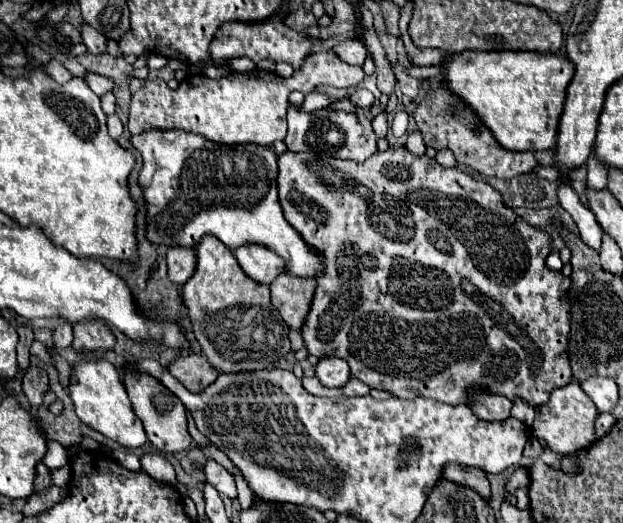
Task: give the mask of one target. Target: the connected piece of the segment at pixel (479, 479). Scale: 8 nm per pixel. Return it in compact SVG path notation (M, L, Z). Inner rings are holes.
M448 463L442 471L442 477L448 481L454 481L458 485L466 485L474 491L478 491L484 499L490 497L490 485L486 479L486 473L482 473L476 467L466 467L460 463Z

